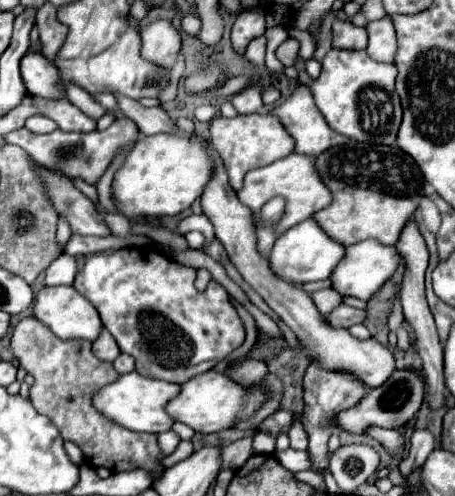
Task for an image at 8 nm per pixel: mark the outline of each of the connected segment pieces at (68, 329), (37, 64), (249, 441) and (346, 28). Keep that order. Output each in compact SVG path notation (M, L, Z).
M45 286L37 292L35 300L33 300L33 318L41 320L41 324L45 324L55 336L59 336L61 340L89 340L93 342L101 330L103 330L103 322L95 310L95 306L85 300L85 296L81 296L73 286Z
M27 52L21 60L21 78L25 88L33 96L41 98L65 98L57 68L45 60L41 52Z
M251 436L241 438L241 440L225 446L223 454L221 454L223 456L223 470L241 468L253 454L255 452L253 452L253 438Z
M349 20L333 22L333 48L337 50L363 50L367 48L365 28L353 26Z

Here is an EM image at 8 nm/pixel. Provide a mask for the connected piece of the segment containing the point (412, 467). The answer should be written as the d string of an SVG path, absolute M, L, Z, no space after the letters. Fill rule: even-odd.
M415 430L411 436L411 450L409 456L401 460L399 470L403 478L409 478L409 474L413 474L417 468L421 468L421 464L425 464L429 452L433 450L433 434L429 430Z

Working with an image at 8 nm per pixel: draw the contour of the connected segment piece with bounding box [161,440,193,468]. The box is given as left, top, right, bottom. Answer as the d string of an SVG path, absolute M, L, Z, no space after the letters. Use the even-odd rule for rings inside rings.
M182 440L180 441L179 445L177 446L176 450L173 454L166 456L162 461L161 464L165 468L169 468L181 460L186 459L193 453L193 445L190 440Z

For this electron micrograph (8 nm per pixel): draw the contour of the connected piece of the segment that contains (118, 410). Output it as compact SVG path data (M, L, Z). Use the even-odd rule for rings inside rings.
M131 372L131 374L119 376L113 384L99 388L91 400L93 400L93 406L97 408L97 412L101 412L107 420L113 420L113 424L135 430L135 432L159 434L159 432L171 430L171 426L173 426L173 420L165 414L165 404L173 396L177 396L177 392L179 392L177 384L141 376L139 372Z

